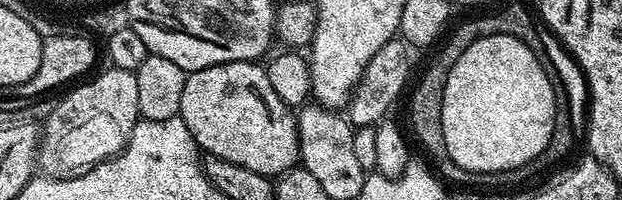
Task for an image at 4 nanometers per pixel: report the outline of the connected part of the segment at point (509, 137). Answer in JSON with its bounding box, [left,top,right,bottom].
[441,35,555,173]

